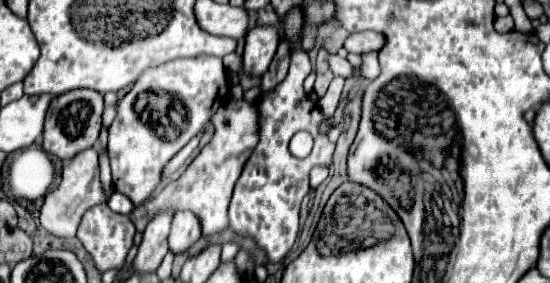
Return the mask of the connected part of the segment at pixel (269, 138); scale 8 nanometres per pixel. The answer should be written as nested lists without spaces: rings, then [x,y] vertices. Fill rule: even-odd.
[[[298,40],[290,44],[292,44],[290,70],[286,78],[276,86],[276,92],[260,94],[258,100],[260,140],[234,186],[234,196],[230,202],[230,228],[240,236],[252,238],[256,246],[266,252],[266,258],[272,264],[280,262],[298,238],[298,212],[310,188],[308,172],[312,170],[312,166],[328,166],[334,154],[334,144],[328,142],[326,136],[318,134],[318,124],[322,120],[322,114],[302,90],[304,78],[312,72],[312,62],[308,54],[302,50]],[[298,130],[306,130],[314,136],[314,148],[310,156],[302,160],[294,158],[288,150],[288,142]]]

